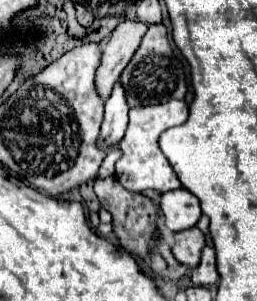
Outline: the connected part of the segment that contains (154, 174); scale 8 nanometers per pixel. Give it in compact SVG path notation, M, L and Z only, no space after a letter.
M181 100L153 104L153 106L137 106L129 110L129 126L119 144L119 148L123 150L123 156L117 162L117 180L121 182L123 188L127 188L129 192L143 192L143 190L155 188L163 194L167 190L175 190L181 186L181 180L177 180L175 170L171 168L169 160L163 156L159 148L159 136L171 126L185 124L187 116L189 116L189 106L187 102L181 102Z

